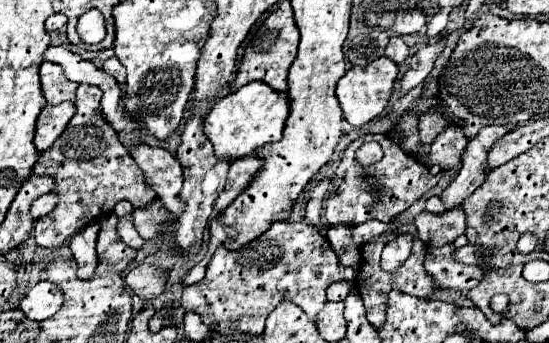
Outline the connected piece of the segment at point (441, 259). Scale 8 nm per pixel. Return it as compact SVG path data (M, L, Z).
M427 246L425 272L433 278L439 290L471 290L483 278L481 266L465 266L453 260L455 246Z

